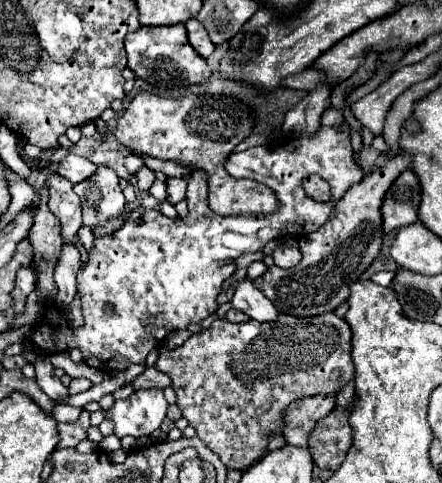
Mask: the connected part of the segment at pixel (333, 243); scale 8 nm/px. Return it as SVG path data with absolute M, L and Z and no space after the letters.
M399 153L387 159L373 173L365 175L361 183L353 185L343 201L339 201L329 217L329 221L301 239L301 263L291 269L281 269L277 265L269 267L261 277L253 281L257 289L273 301L279 313L295 317L315 317L321 313L335 311L347 297L349 287L359 279L359 275L373 263L381 249L381 201L389 185L409 167L409 157Z

